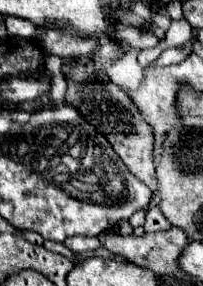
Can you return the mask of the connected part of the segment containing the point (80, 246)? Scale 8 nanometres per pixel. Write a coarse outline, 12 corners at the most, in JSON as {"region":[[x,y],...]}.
{"region":[[73,236],[65,240],[71,252],[83,254],[101,246],[97,238]]}

